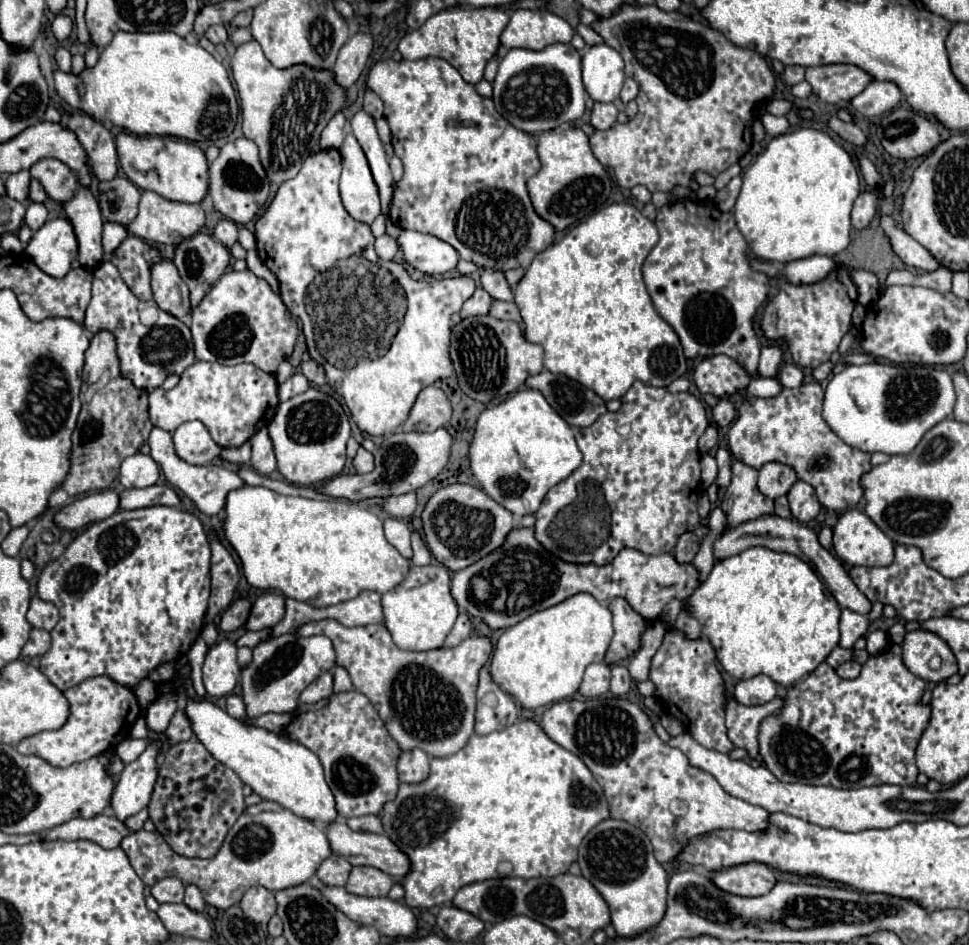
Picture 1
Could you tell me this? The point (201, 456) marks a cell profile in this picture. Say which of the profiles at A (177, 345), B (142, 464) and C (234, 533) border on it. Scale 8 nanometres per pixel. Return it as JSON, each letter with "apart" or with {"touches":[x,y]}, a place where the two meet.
{"A":"apart","B":"apart","C":"apart"}

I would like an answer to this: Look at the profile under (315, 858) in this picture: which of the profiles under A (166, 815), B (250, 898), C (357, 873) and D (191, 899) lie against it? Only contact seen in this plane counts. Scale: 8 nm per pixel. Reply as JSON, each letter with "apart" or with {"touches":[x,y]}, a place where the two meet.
{"A":{"touches":[198,856]},"B":{"touches":[253,886]},"C":"apart","D":{"touches":[200,892]}}

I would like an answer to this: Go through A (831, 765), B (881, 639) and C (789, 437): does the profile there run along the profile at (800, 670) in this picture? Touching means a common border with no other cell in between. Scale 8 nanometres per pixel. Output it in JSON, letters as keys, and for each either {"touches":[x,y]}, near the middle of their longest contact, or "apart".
{"A":{"touches":[805,676]},"B":"apart","C":"apart"}

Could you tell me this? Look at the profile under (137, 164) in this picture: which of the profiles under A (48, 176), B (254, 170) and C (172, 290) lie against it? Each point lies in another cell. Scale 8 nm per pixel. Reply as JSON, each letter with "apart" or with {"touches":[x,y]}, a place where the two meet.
{"A":"apart","B":{"touches":[207,181]},"C":"apart"}

